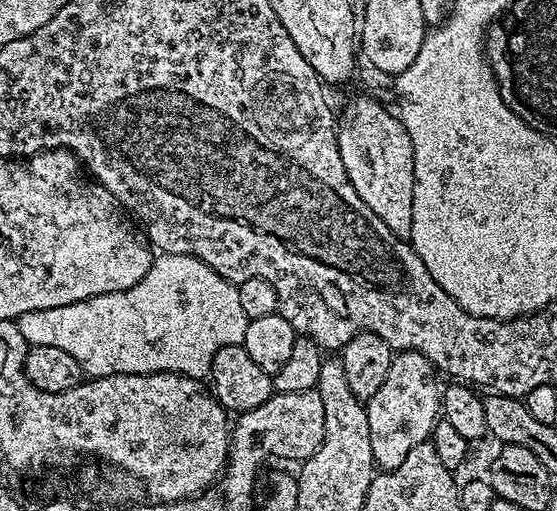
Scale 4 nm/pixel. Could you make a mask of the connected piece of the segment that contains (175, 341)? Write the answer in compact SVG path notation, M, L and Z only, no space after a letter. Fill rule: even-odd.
M164 253L152 260L145 279L141 283L137 283L134 289L97 295L84 301L69 303L65 307L29 311L17 318L17 324L21 335L25 335L28 346L61 347L61 351L69 351L69 355L73 355L73 359L77 359L81 363L84 374L91 379L108 377L109 375L121 375L122 373L180 373L183 377L203 379L210 374L213 355L217 355L217 351L221 351L221 347L243 344L248 320L249 318L245 315L245 310L241 307L239 290L232 282L227 281L221 275L217 275L217 271L213 271L208 265L201 263L195 257L186 257L176 253Z

